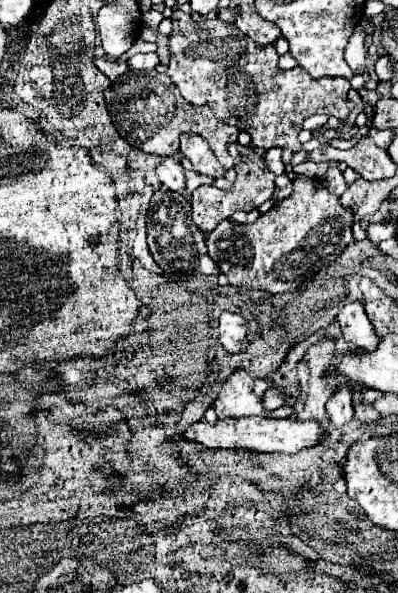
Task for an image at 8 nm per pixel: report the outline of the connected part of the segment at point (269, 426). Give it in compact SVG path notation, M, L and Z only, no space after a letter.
M238 417L238 419L218 419L214 425L206 421L190 423L182 439L198 441L212 449L244 449L254 453L296 453L304 447L312 447L322 441L322 431L314 421L296 421L296 419L266 419L266 417Z

